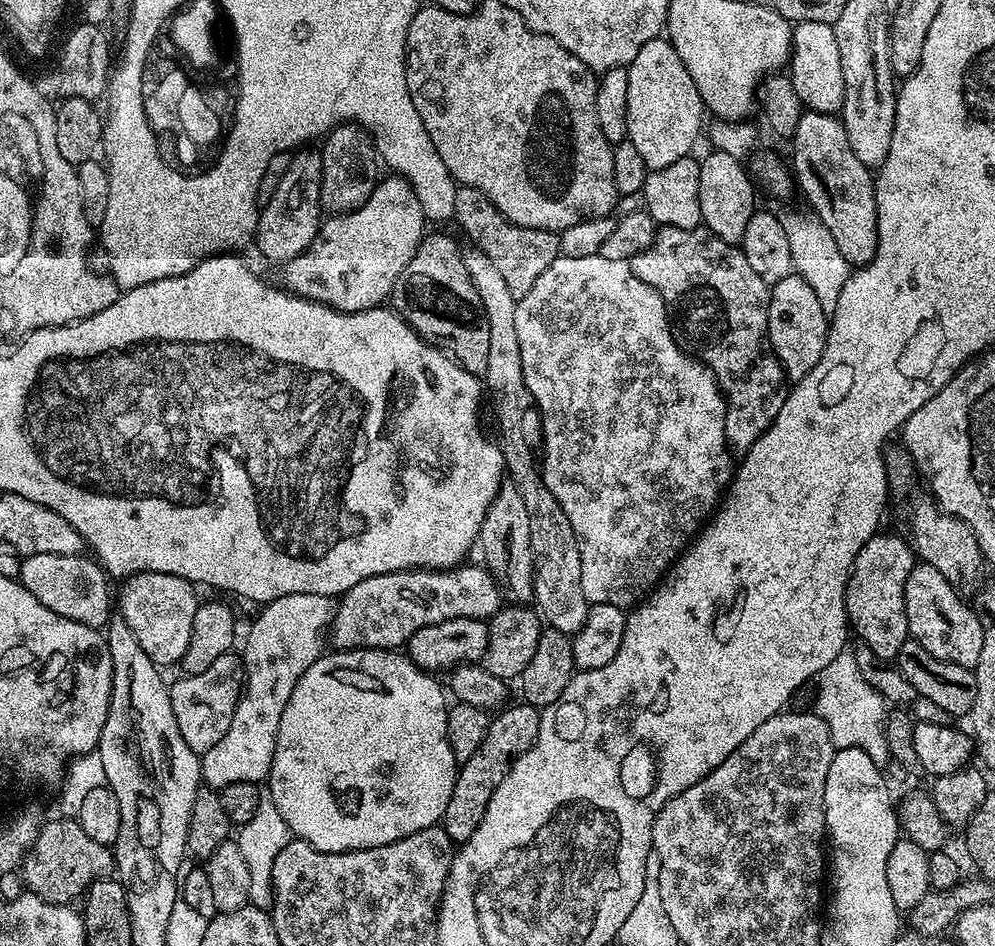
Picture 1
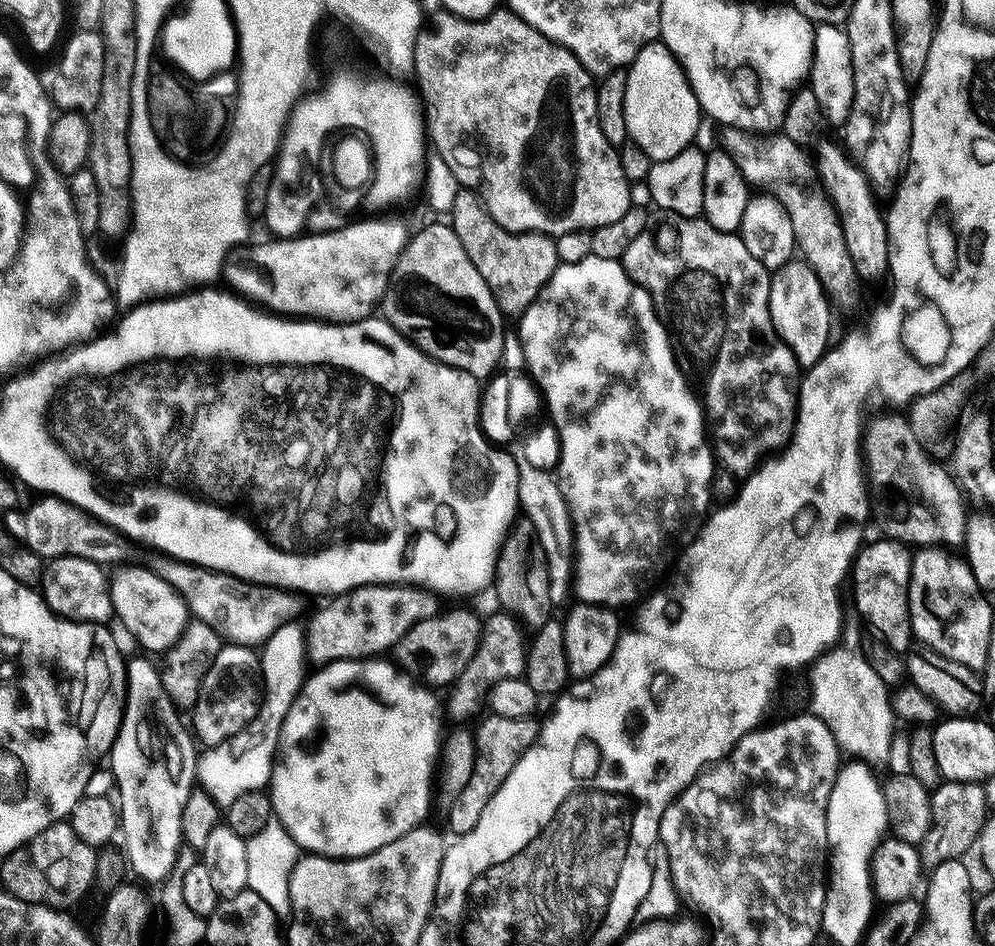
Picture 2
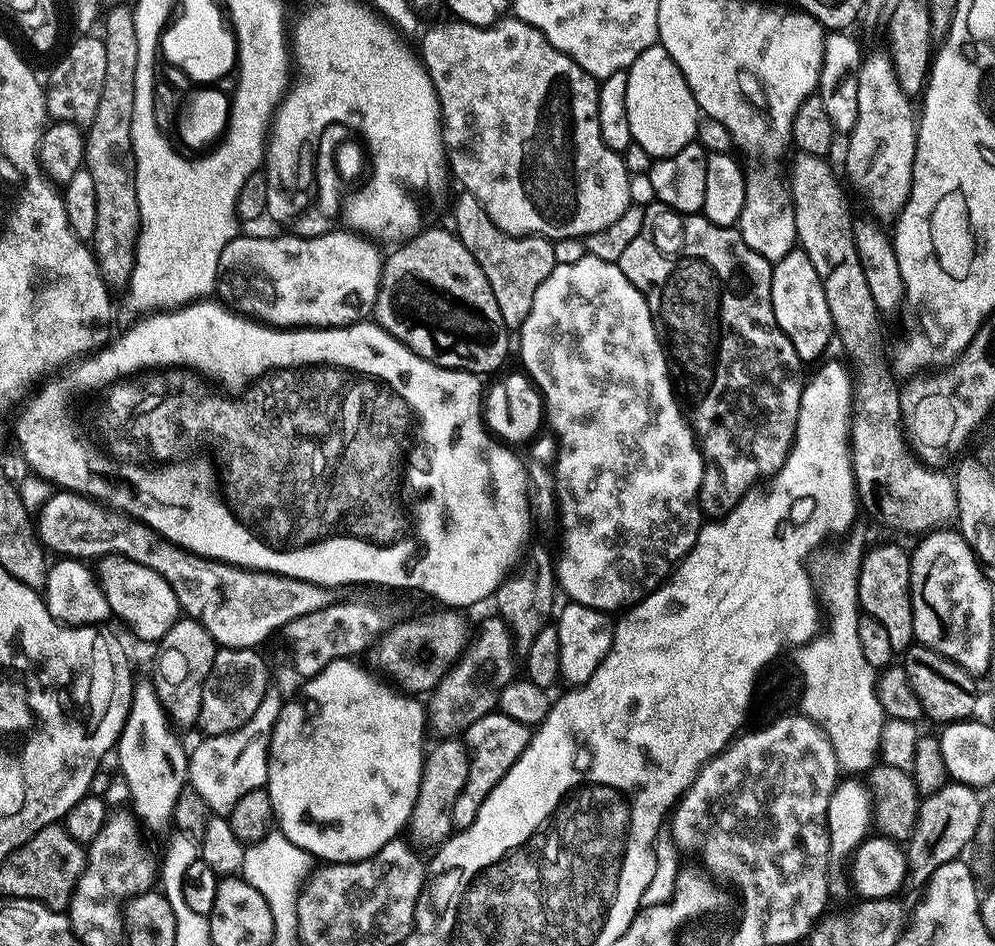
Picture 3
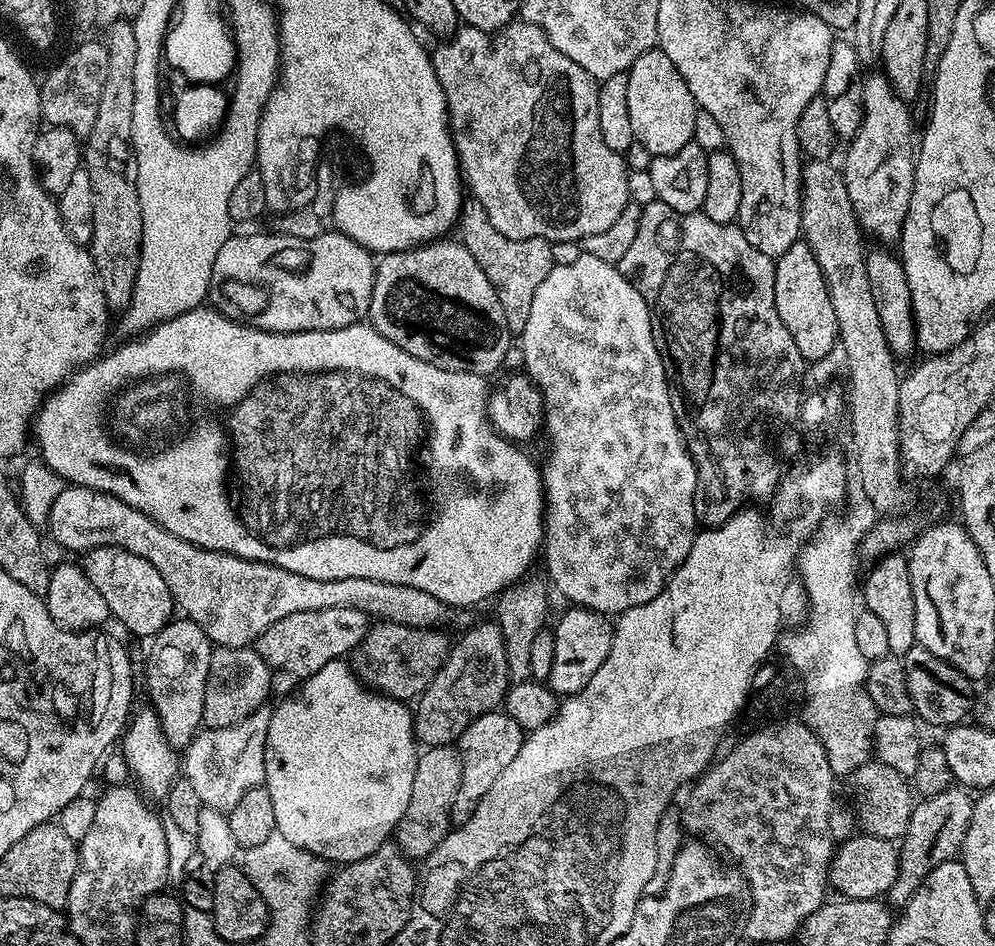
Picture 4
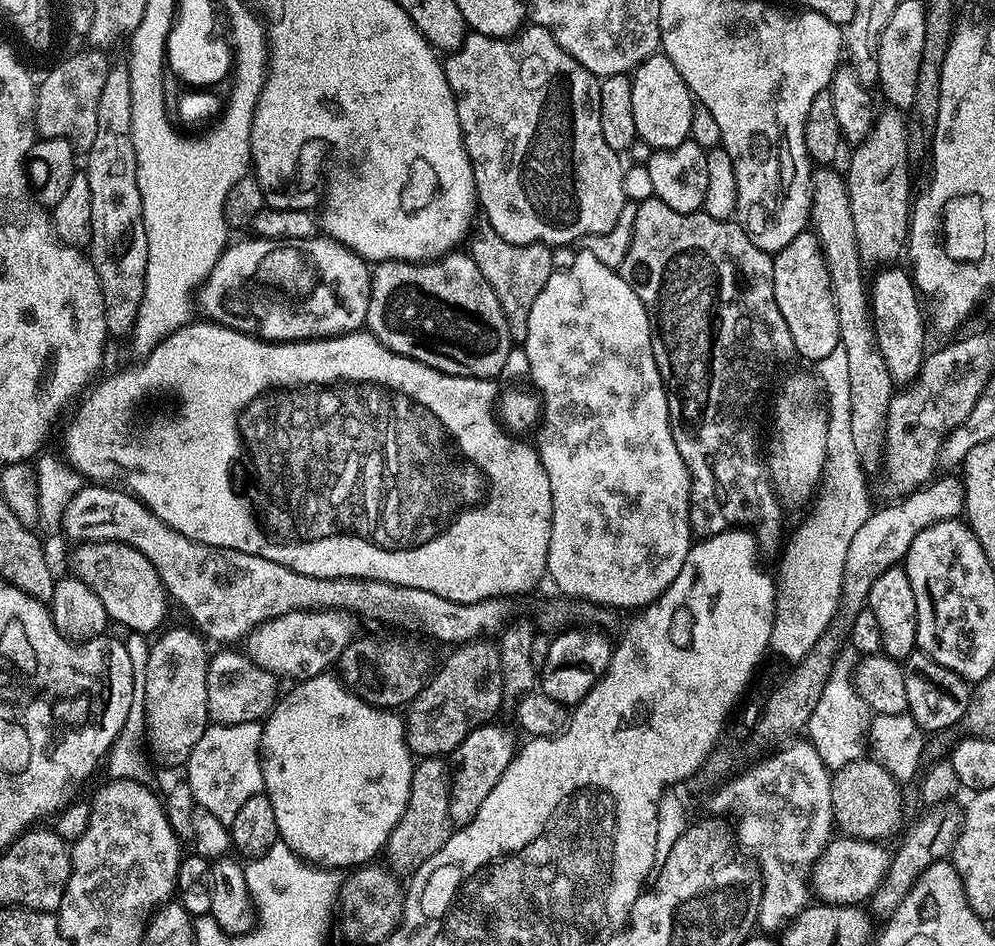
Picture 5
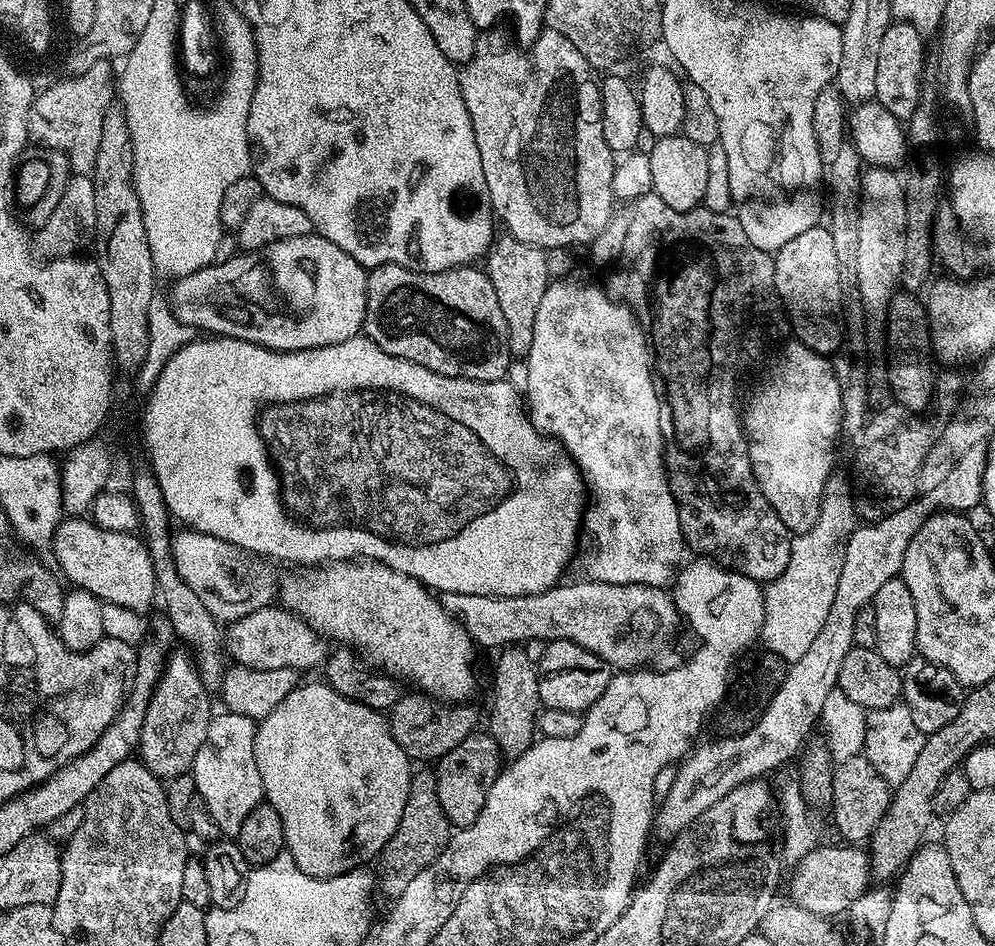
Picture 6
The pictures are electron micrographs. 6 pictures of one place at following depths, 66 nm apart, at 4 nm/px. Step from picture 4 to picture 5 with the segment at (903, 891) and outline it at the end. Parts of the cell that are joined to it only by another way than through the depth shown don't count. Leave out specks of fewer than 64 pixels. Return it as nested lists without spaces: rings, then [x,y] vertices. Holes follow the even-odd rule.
[[[949,802],[929,807],[927,811],[928,813],[905,836],[900,849],[891,853],[886,874],[874,890],[870,901],[870,912],[877,921],[879,921],[878,919],[880,922],[888,921],[898,910],[902,898],[906,898],[906,894],[910,894],[914,882],[924,873],[925,868],[929,868],[934,862],[945,859],[956,844],[962,823],[961,805]]]

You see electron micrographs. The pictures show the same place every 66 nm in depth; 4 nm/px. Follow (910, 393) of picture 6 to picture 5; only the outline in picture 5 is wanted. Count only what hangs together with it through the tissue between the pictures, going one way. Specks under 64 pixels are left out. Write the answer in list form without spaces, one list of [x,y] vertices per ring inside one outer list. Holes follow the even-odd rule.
[[[900,266],[887,267],[870,288],[871,321],[876,329],[876,345],[886,362],[893,385],[908,386],[915,381],[924,367],[924,312],[920,309],[921,293],[913,277]]]

